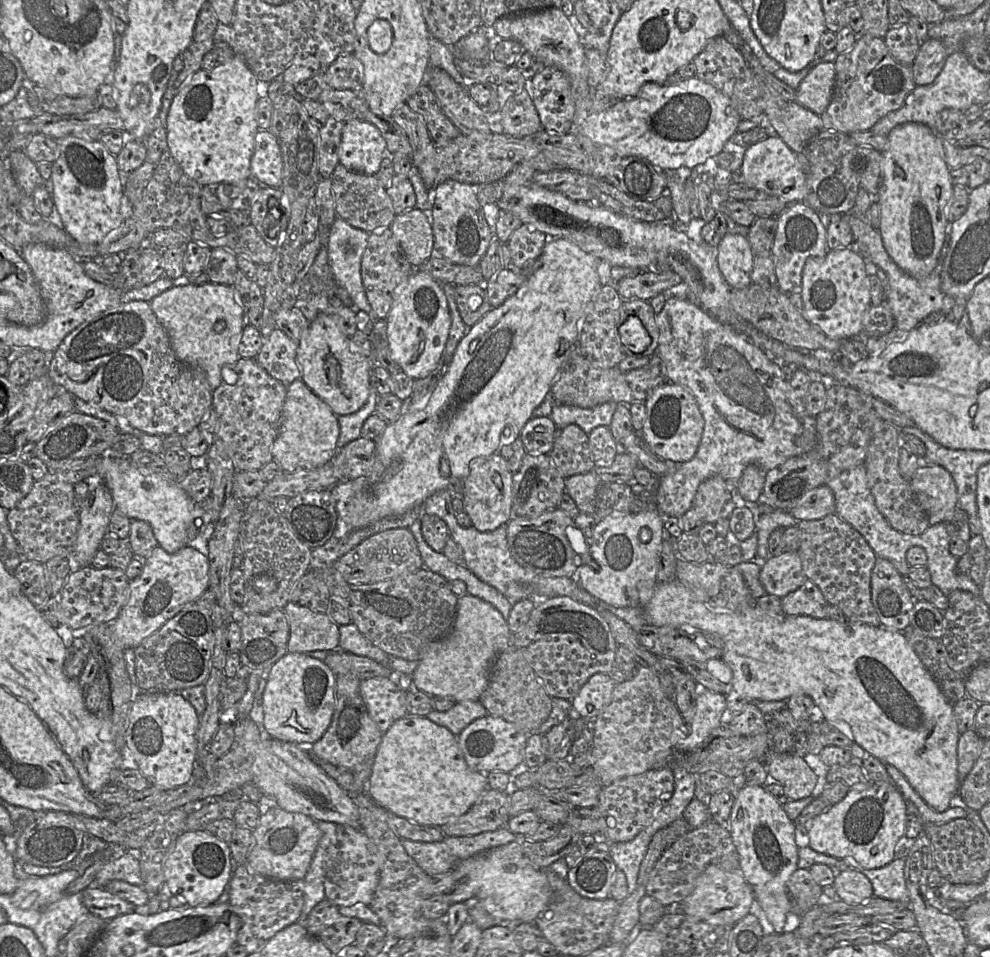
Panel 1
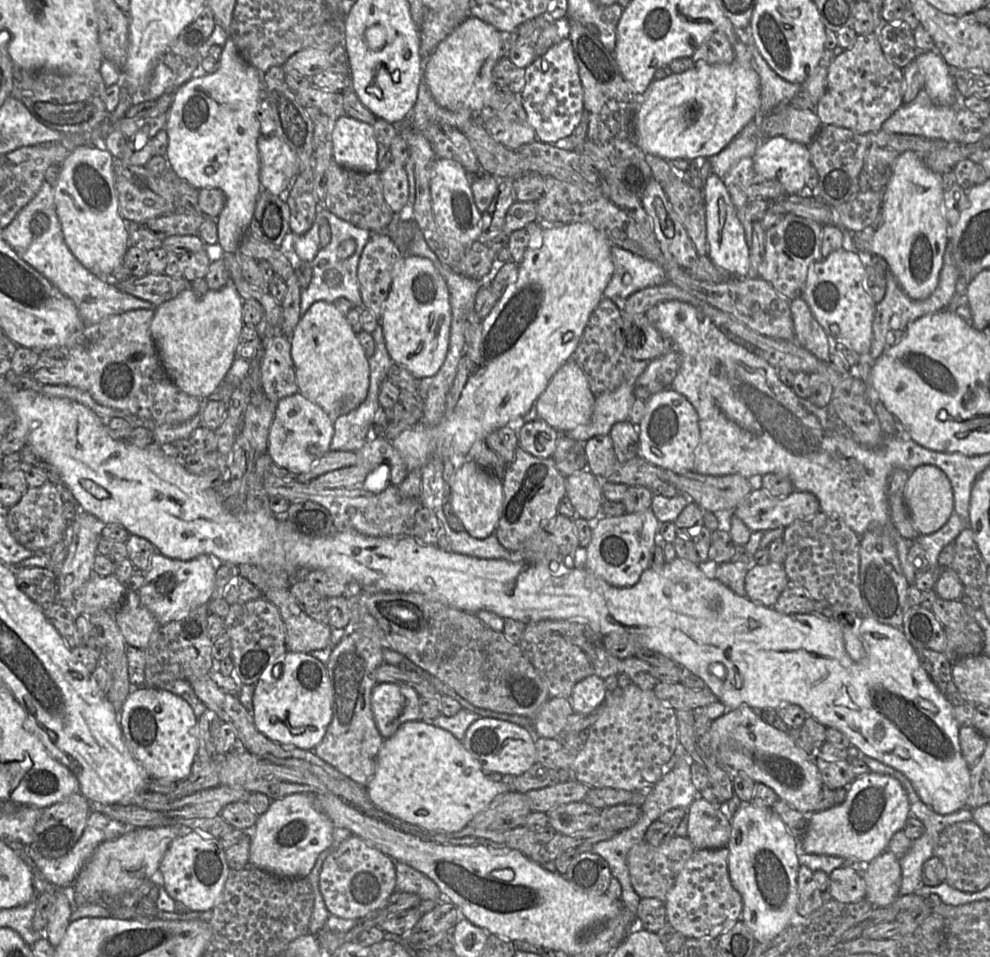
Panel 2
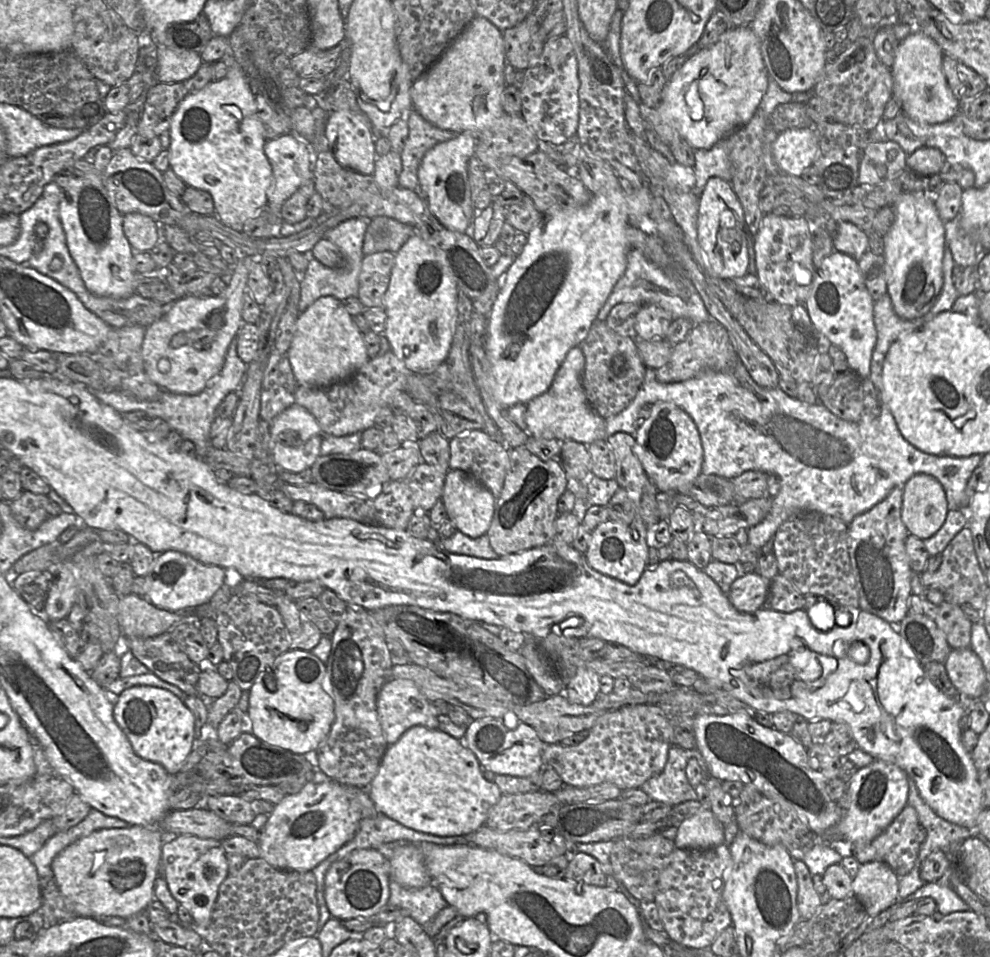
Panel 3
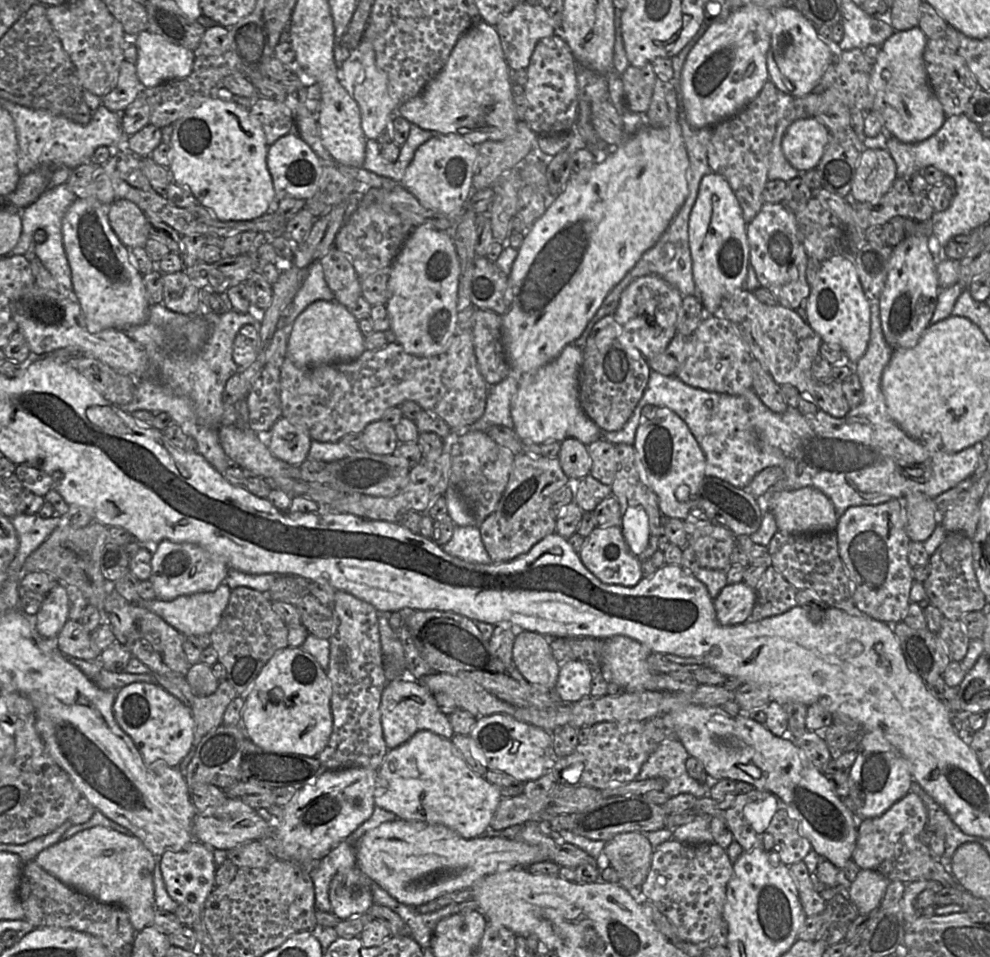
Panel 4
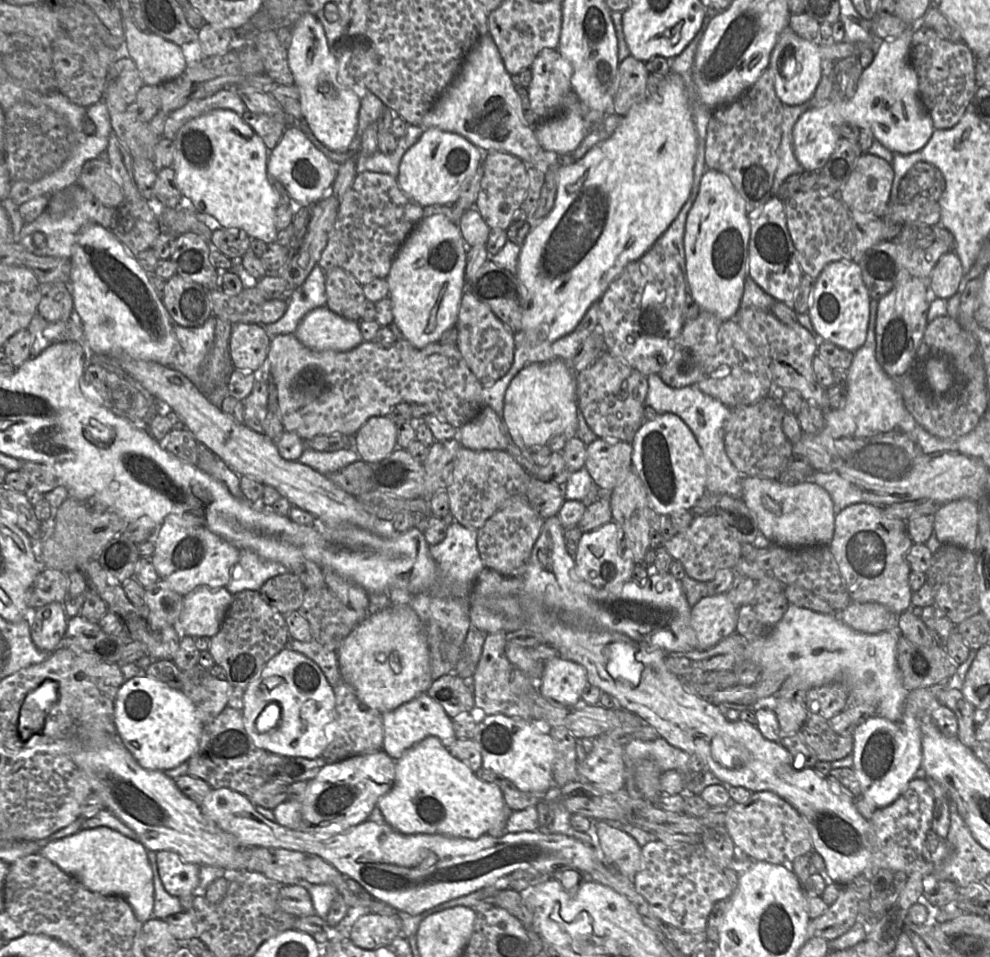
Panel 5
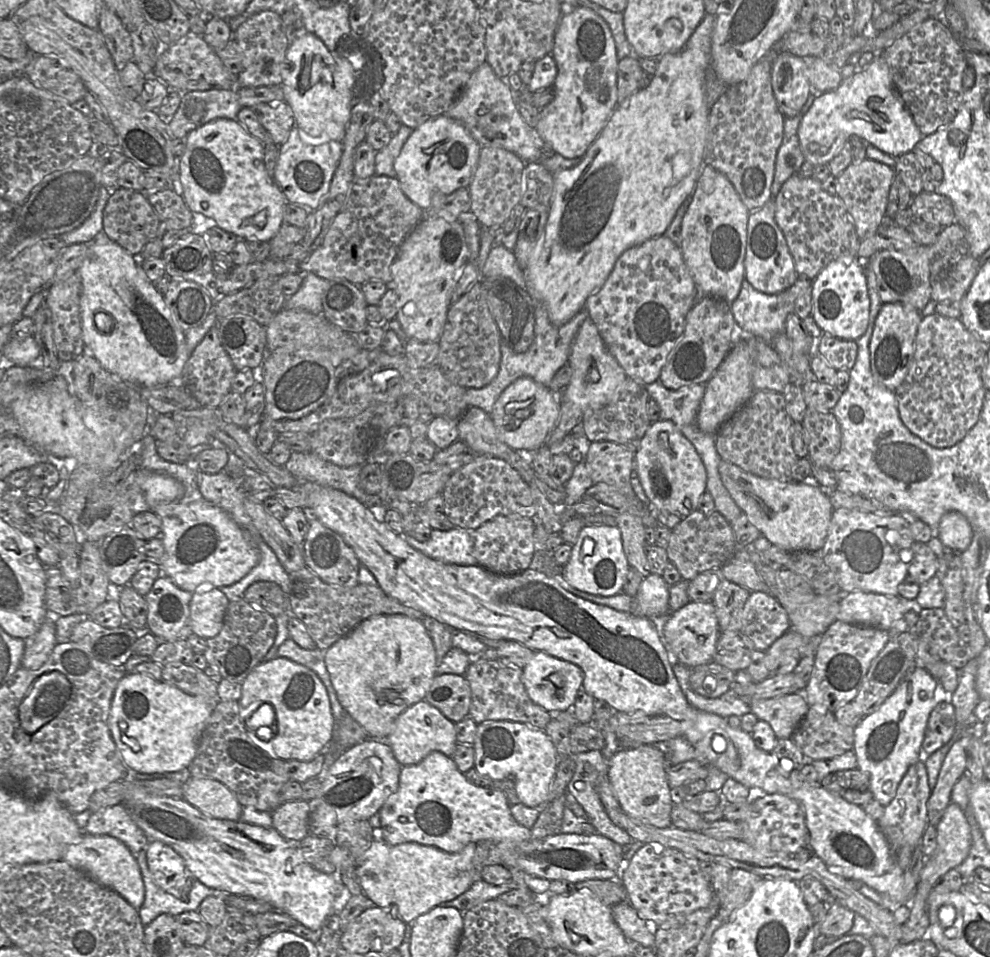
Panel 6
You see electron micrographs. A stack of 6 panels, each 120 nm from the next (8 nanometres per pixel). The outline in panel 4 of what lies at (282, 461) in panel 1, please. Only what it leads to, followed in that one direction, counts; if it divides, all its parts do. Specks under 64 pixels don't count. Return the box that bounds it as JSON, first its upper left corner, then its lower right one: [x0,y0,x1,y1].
[265,417,312,466]

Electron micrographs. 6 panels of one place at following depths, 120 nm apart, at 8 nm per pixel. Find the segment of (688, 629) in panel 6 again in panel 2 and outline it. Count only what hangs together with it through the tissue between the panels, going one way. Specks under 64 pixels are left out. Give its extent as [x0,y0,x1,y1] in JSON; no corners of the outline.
[745,564,788,607]

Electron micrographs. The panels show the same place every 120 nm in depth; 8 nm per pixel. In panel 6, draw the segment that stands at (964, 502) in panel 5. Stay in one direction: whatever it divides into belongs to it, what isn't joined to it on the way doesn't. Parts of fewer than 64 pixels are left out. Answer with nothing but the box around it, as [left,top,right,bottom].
[938,511,974,553]

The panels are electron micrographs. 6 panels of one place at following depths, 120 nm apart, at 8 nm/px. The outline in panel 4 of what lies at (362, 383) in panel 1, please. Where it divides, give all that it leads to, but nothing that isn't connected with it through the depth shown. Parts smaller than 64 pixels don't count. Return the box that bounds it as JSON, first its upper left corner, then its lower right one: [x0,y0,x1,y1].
[287,300,366,368]

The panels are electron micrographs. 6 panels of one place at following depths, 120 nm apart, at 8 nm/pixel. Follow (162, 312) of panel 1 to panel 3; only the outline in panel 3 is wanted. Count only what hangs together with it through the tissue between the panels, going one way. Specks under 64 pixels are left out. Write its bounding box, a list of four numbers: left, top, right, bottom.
[141,257,258,394]

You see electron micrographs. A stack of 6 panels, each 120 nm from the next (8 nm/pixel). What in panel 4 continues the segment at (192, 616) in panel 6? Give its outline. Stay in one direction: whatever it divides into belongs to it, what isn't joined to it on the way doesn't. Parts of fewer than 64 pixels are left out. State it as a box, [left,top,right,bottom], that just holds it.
[136,583,231,636]

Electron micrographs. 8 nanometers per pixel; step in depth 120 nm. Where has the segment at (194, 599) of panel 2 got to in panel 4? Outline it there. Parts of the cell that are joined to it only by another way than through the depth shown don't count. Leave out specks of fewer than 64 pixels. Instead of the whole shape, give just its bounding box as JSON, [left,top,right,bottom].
[151,540,230,601]

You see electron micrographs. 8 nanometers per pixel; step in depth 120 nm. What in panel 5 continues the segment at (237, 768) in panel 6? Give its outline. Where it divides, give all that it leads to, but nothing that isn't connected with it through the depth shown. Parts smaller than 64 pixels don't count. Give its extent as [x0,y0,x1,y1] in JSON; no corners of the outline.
[187,706,267,797]

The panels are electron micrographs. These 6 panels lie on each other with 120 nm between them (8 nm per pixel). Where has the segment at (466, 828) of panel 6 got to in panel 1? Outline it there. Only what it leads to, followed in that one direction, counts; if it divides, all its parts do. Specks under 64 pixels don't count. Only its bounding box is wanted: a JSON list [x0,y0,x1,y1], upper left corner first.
[367,715,486,827]

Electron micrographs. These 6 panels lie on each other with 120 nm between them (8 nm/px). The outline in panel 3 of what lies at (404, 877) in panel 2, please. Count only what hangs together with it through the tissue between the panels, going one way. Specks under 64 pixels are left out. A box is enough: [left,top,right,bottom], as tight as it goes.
[388,878,448,927]

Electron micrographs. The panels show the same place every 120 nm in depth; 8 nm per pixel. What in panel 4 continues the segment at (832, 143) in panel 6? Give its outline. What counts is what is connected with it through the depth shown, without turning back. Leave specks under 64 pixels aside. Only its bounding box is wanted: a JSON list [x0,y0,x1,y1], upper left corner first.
[782,26,946,172]

